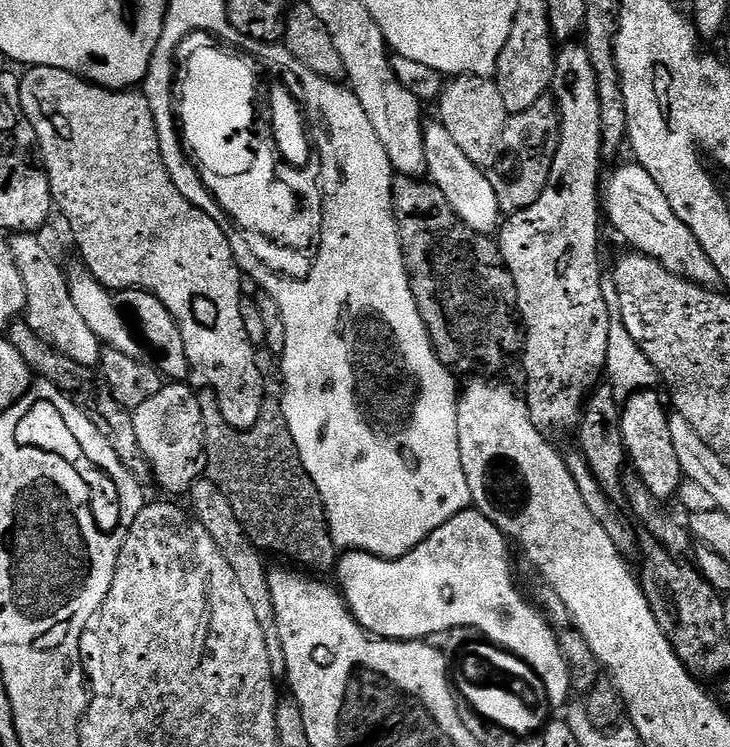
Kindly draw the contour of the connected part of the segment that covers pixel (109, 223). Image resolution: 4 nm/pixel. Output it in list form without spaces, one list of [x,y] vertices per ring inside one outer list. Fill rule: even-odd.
[[[50,66],[41,68],[29,67],[25,76],[19,77],[20,97],[22,98],[22,110],[26,118],[34,126],[36,131],[36,146],[39,159],[42,161],[44,172],[50,182],[53,205],[64,215],[72,236],[76,239],[76,248],[80,251],[79,259],[82,261],[88,273],[94,279],[103,284],[109,290],[121,288],[141,288],[150,294],[154,294],[170,310],[170,314],[178,322],[178,330],[182,334],[182,343],[186,346],[186,358],[189,369],[196,372],[205,380],[207,387],[211,389],[216,398],[218,416],[231,428],[253,428],[258,418],[264,412],[266,401],[264,401],[264,380],[260,377],[260,368],[256,365],[257,349],[252,346],[246,336],[246,326],[239,310],[241,295],[239,292],[240,268],[236,265],[234,254],[231,252],[230,242],[227,235],[219,228],[218,224],[210,218],[209,214],[203,213],[198,206],[191,205],[186,198],[178,192],[177,187],[170,180],[170,174],[166,172],[165,163],[162,162],[161,151],[158,148],[158,135],[155,129],[154,117],[150,110],[150,103],[140,90],[117,90],[115,88],[103,88],[92,84],[89,80],[83,80],[72,72],[58,70]]]

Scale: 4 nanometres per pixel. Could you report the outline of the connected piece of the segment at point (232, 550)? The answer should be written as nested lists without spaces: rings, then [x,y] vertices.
[[[207,478],[197,480],[190,493],[192,499],[191,515],[196,517],[202,526],[214,538],[214,546],[226,558],[230,570],[234,570],[234,578],[238,578],[238,587],[246,594],[246,599],[250,601],[250,606],[254,609],[254,615],[258,618],[258,626],[262,626],[262,634],[266,638],[266,654],[270,658],[273,677],[280,678],[286,673],[286,658],[282,654],[282,642],[278,638],[278,622],[274,614],[274,602],[270,598],[270,582],[268,581],[269,565],[264,565],[265,557],[259,548],[250,542],[242,522],[238,522],[238,514],[234,514],[234,506],[230,506],[230,498],[214,486],[214,482]]]

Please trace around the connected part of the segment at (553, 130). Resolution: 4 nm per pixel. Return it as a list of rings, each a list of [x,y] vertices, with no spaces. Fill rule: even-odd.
[[[545,94],[538,98],[530,110],[509,115],[490,157],[492,168],[487,169],[488,181],[490,186],[494,186],[501,213],[520,212],[538,202],[542,190],[546,190],[559,137],[560,114],[556,111],[556,102],[551,95]]]

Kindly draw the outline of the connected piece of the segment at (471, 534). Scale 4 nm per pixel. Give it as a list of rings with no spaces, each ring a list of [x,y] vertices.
[[[465,510],[454,514],[450,522],[438,526],[438,530],[431,532],[421,544],[396,560],[384,560],[380,556],[371,556],[369,552],[355,550],[349,550],[345,556],[343,553],[334,569],[334,576],[340,579],[338,588],[344,603],[365,632],[386,640],[420,642],[425,638],[436,638],[432,636],[438,635],[443,628],[477,628],[484,635],[481,637],[526,661],[535,679],[544,683],[541,684],[542,691],[548,695],[549,709],[563,709],[569,703],[568,696],[573,695],[572,674],[562,658],[557,633],[552,633],[545,613],[533,606],[530,600],[528,605],[527,598],[516,589],[512,564],[508,561],[508,547],[509,541],[500,528],[490,522],[490,518],[475,510]]]

